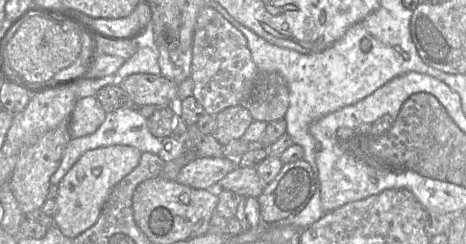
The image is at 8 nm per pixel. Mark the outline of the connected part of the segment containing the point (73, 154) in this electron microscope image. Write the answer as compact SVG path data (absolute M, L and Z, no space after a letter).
M132 106L119 108L106 114L101 126L92 134L79 138L72 138L61 159L57 170L50 178L50 184L59 185L70 168L87 151L111 145L128 145L139 149L142 153L149 152L159 155L161 139L152 135L148 128L148 119L136 111Z

